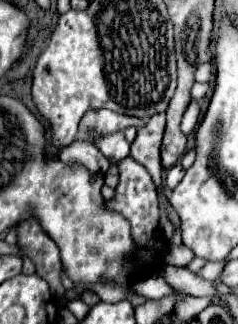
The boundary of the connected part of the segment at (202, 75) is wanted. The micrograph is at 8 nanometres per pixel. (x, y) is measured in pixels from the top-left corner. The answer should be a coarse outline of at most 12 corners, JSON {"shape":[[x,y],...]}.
{"shape":[[201,63],[195,71],[195,81],[207,83],[213,79],[213,65]]}

